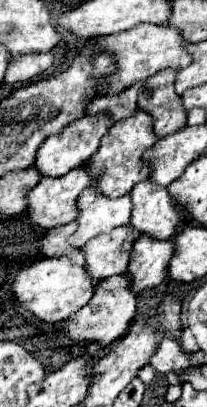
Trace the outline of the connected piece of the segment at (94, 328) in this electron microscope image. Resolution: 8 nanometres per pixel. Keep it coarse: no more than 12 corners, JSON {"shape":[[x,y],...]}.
{"shape":[[128,274],[96,284],[82,312],[62,322],[72,342],[106,346],[136,314]]}

